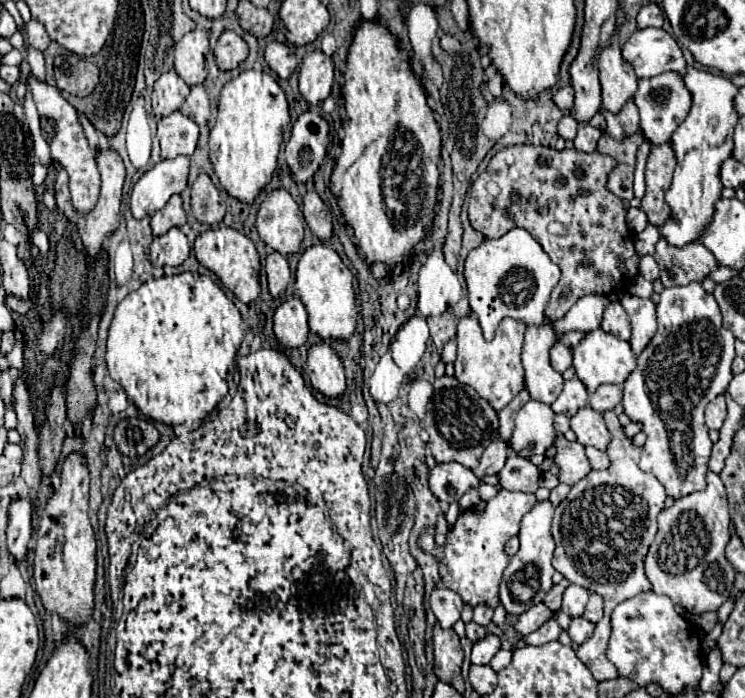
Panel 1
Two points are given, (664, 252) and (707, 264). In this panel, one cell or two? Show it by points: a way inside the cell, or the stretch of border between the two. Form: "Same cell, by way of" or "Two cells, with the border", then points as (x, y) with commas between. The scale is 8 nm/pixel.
Same cell, by way of (687, 259)

